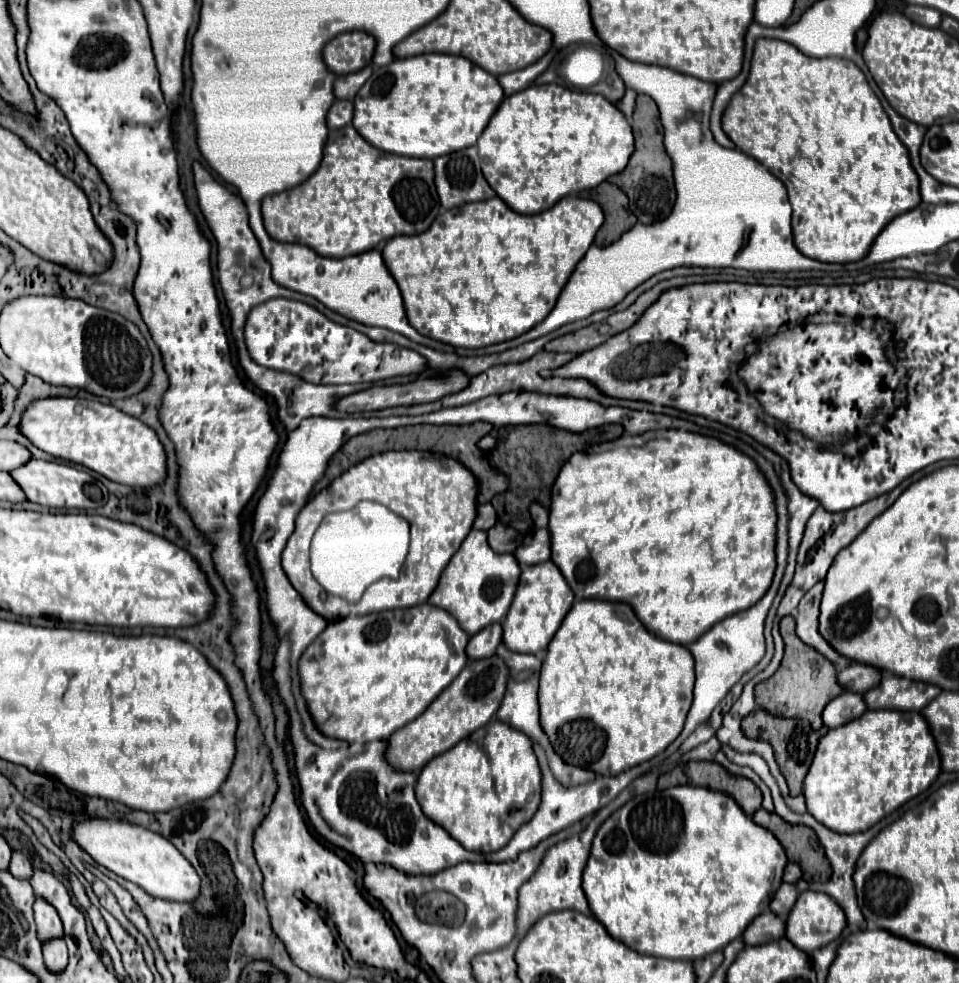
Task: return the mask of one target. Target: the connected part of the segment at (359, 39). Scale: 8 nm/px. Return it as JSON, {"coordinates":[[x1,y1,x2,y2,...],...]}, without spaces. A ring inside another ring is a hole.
{"coordinates":[[345,32,329,40,323,48,323,62,327,68,337,74,351,74,367,66,373,58,375,40,363,32]]}

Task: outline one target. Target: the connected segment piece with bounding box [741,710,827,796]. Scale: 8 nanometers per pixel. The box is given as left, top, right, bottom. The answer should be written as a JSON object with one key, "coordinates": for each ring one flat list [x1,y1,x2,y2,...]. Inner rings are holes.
{"coordinates":[[755,710,755,714,749,714,747,718,743,718,741,722,741,730,747,738,763,738,773,746,775,752,775,760,779,764,781,774,787,780,789,792,791,796,799,796,803,790,803,778,811,766,817,742,823,738,823,734,827,732,827,728,821,730,813,730,811,724,807,720,795,720,795,718,775,718,763,710]]}

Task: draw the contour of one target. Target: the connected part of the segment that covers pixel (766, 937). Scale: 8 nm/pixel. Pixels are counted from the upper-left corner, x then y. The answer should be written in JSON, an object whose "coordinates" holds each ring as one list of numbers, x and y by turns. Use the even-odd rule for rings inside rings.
{"coordinates":[[769,910,759,914,743,932,743,942,745,946,757,946,763,942,771,942,775,938,781,938,785,930,785,920,779,920,775,914]]}

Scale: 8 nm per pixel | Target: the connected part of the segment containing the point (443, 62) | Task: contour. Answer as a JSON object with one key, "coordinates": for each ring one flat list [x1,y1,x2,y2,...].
{"coordinates":[[421,54,403,60,393,60,387,66,375,68,371,78,361,86,353,104,353,128,375,148,411,158,437,158,455,150,475,146,479,134,485,130,491,114,495,114,503,90,495,76,475,66,463,56,451,54]]}

